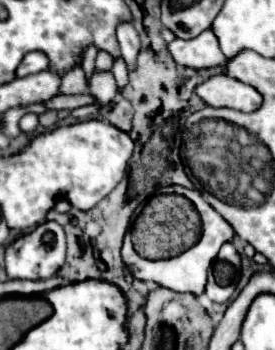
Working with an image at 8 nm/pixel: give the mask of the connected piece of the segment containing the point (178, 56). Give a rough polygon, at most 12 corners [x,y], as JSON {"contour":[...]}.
{"contour":[[211,30],[173,40],[177,64],[195,70],[227,62]]}

